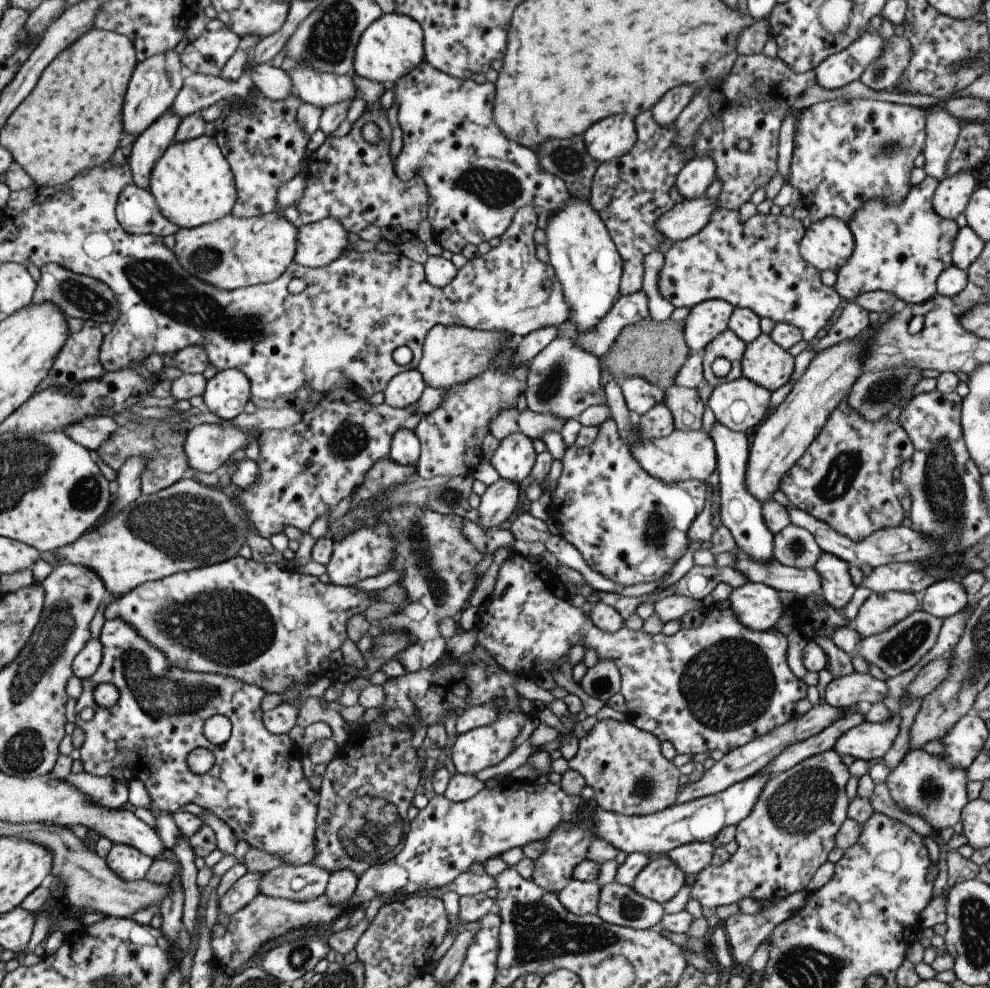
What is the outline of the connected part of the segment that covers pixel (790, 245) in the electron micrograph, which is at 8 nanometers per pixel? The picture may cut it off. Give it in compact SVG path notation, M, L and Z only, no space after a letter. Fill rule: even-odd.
M717 207L713 209L709 217L708 223L701 229L697 231L697 234L690 236L682 241L677 241L664 252L664 263L658 272L657 286L659 294L665 298L666 301L669 301L674 308L683 308L691 309L692 306L699 304L700 302L709 300L709 299L721 299L725 302L728 302L733 308L735 307L745 307L753 311L753 314L756 314L761 319L767 317L771 319L774 323L787 323L795 326L801 331L802 340L811 340L817 334L819 328L823 328L827 324L830 316L835 312L835 309L839 304L841 304L842 299L835 292L833 287L825 286L821 283L819 279L819 271L814 269L813 266L807 264L799 254L798 251L798 242L799 239L804 235L804 228L801 225L801 221L793 216L785 217L779 213L778 215L762 215L761 213L755 213L748 220L740 222L736 210L722 209Z

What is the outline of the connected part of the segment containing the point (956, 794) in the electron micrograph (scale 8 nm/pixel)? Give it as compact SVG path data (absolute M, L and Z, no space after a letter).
M923 749L907 751L895 768L890 770L885 784L892 801L907 814L923 819L935 832L953 828L959 822L962 808L967 804L966 769L950 767L939 755L928 754Z

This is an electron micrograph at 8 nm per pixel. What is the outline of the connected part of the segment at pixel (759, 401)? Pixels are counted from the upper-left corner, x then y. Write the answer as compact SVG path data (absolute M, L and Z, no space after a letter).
M741 376L732 381L717 383L709 394L707 406L714 414L714 420L726 426L729 430L744 433L747 428L755 428L766 417L770 391L757 383Z

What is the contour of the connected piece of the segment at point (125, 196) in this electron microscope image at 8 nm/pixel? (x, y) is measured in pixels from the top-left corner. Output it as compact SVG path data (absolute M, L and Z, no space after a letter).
M134 184L124 186L118 196L117 219L121 228L130 235L175 234L178 226L169 222L155 204L153 195Z

